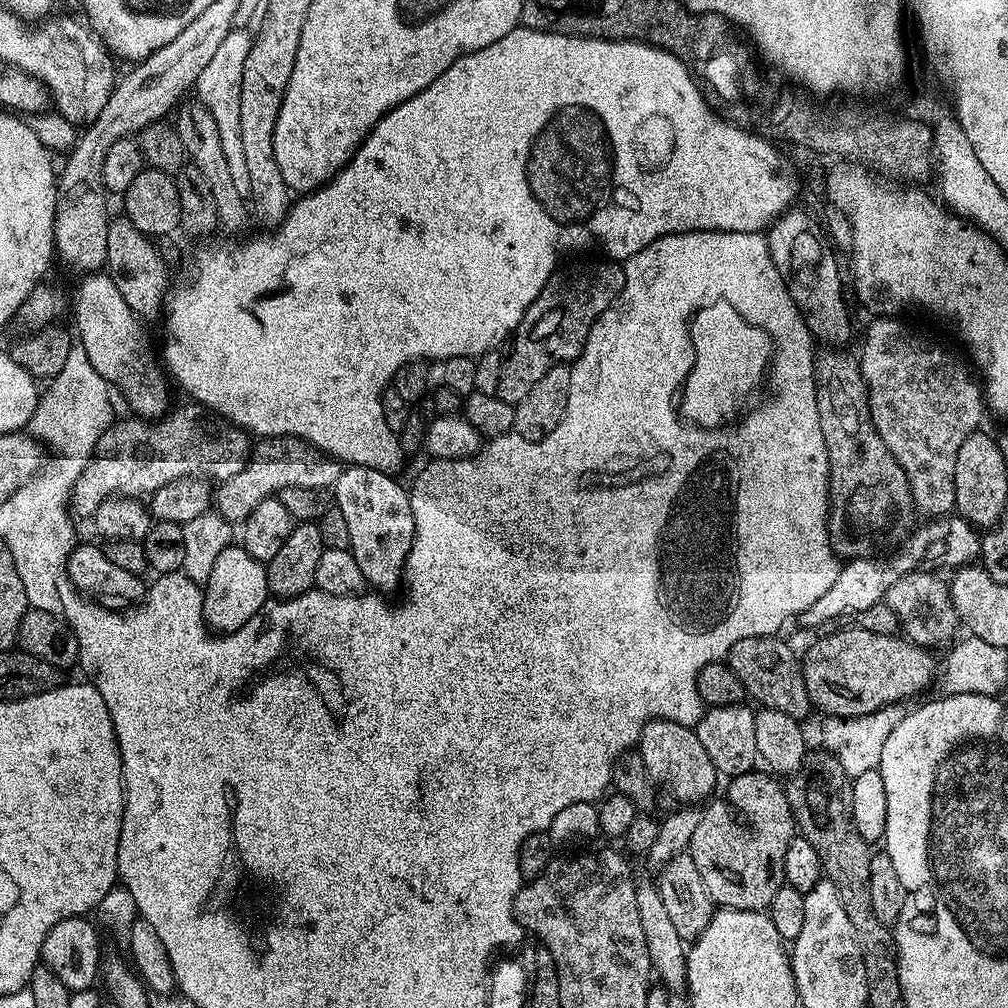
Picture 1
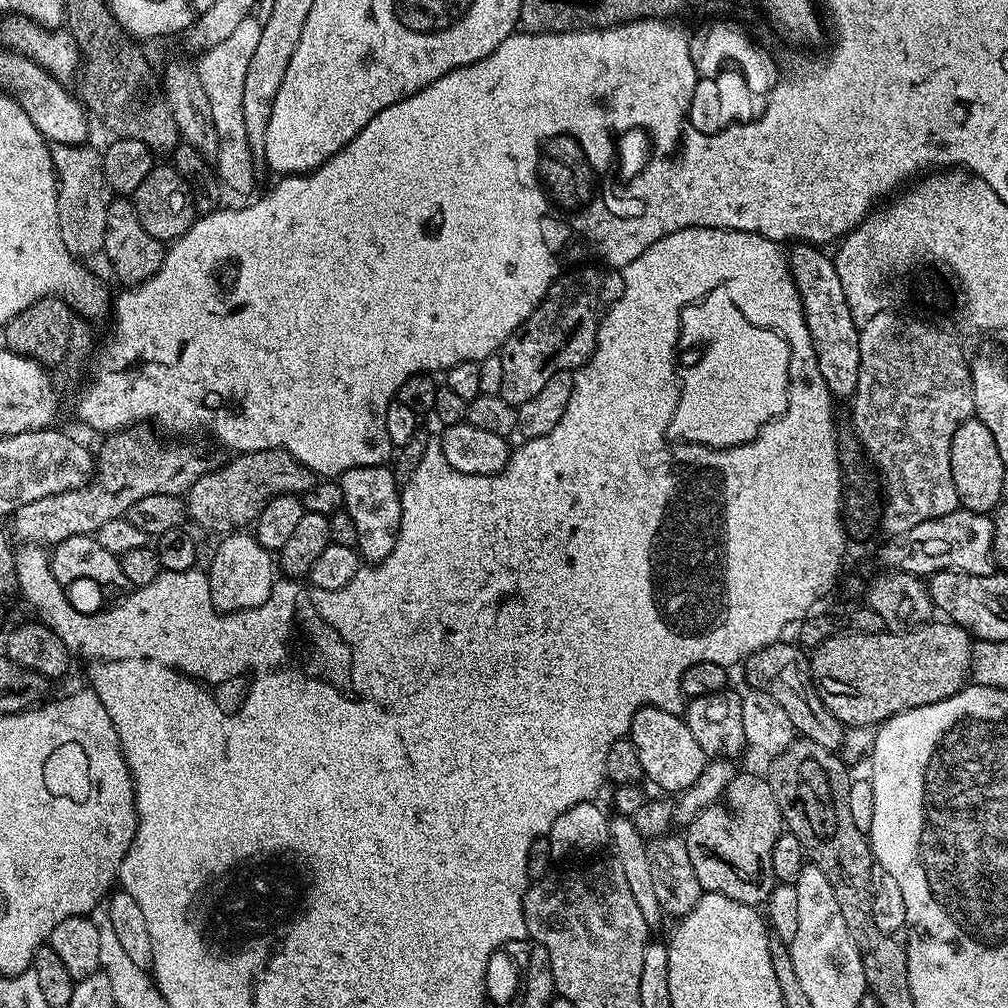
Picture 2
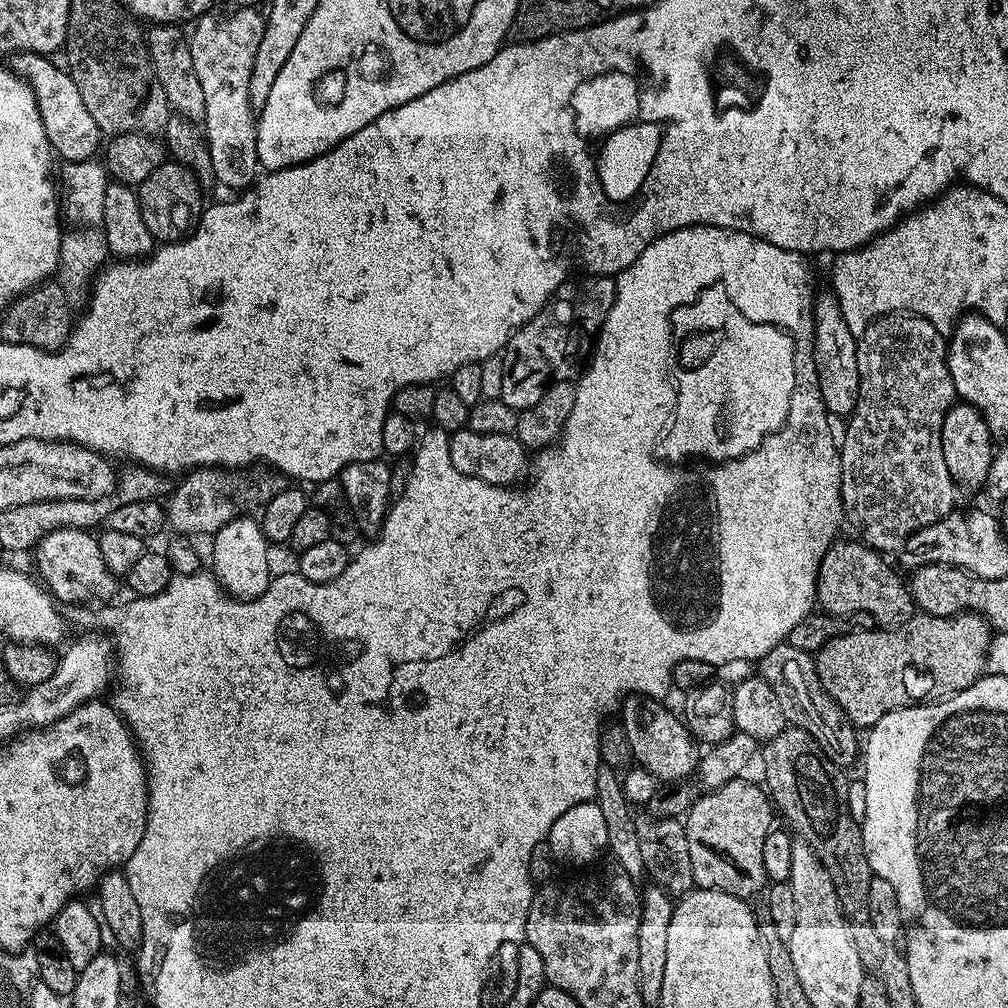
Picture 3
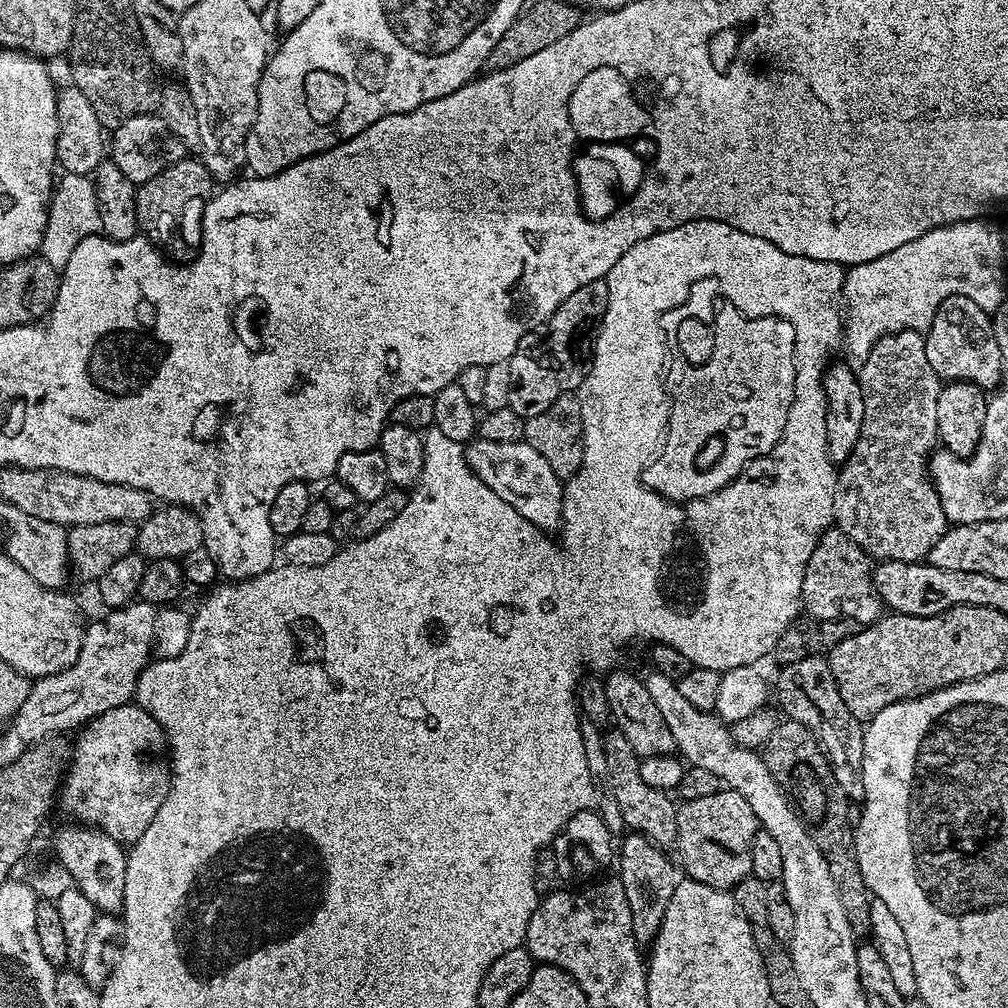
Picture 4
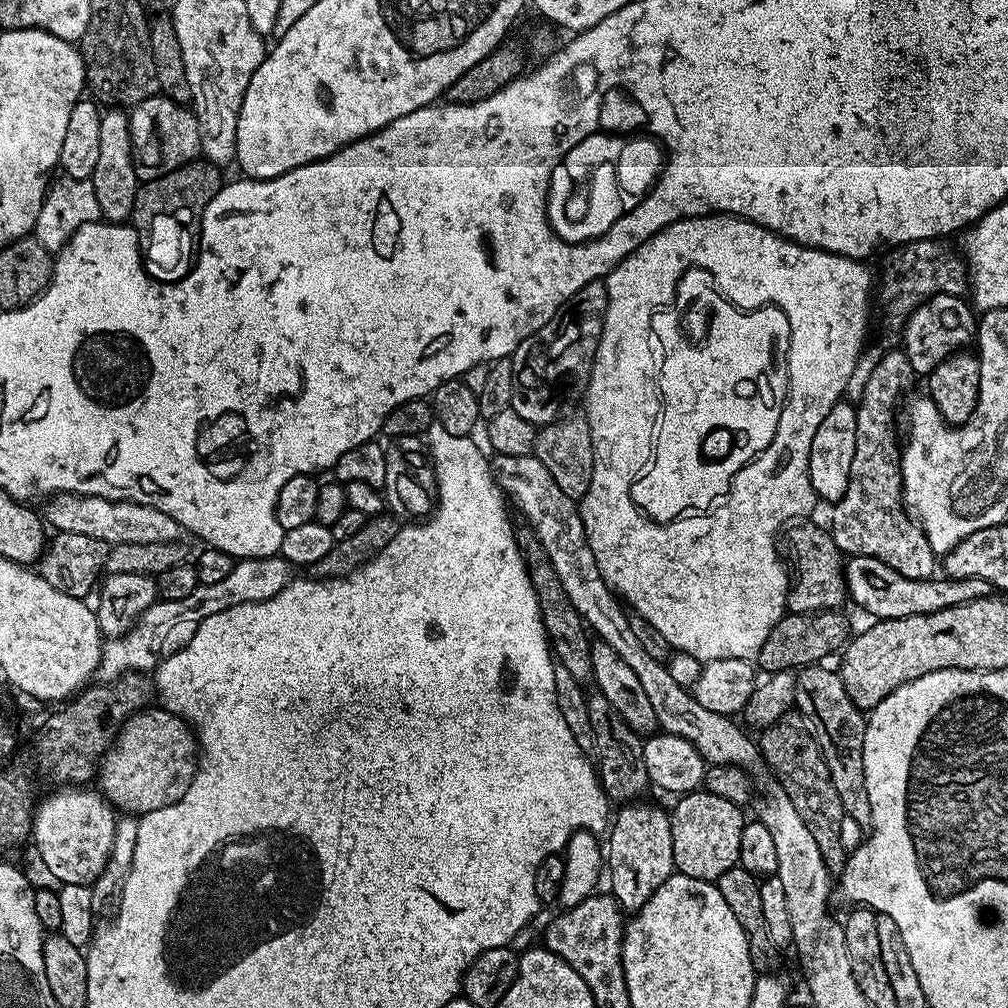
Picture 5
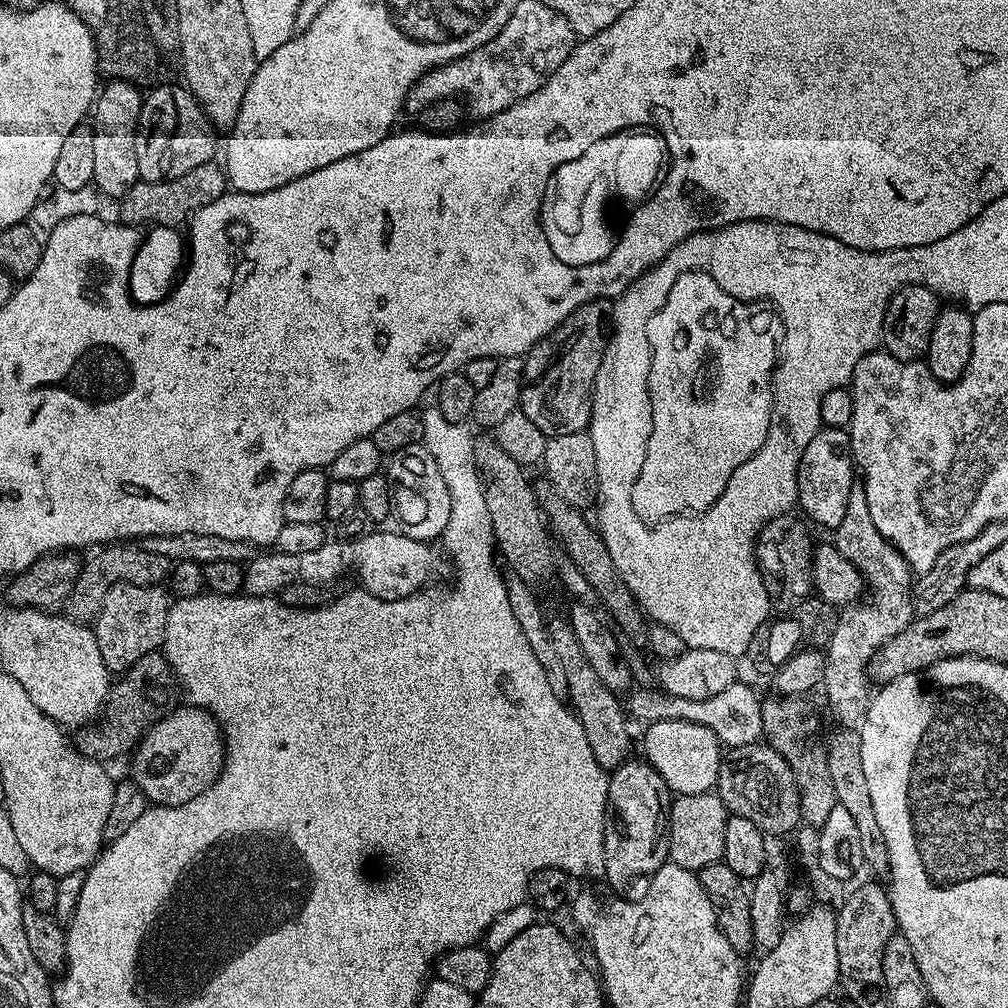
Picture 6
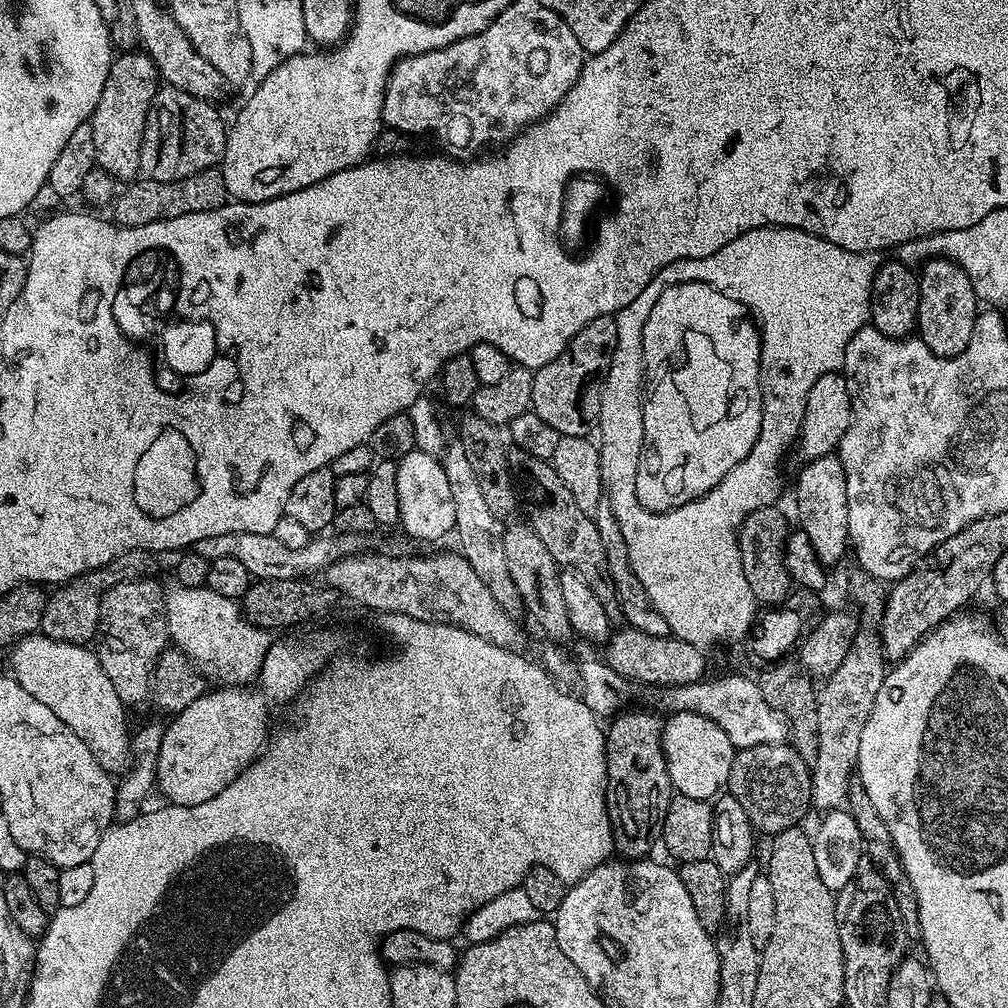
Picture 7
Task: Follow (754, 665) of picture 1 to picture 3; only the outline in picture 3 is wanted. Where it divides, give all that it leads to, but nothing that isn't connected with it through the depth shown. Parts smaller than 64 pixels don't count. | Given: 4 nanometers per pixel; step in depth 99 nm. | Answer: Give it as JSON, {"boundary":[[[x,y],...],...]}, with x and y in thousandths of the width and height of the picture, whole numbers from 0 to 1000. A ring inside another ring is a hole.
{"boundary":[[[780,637],[768,641],[760,650],[753,652],[753,670],[768,685],[773,698],[776,700],[776,708],[783,719],[795,722],[803,726],[809,734],[823,747],[825,755],[830,762],[840,763],[840,758],[850,757],[851,723],[841,710],[829,697],[827,692],[815,681],[815,677],[810,668],[810,656],[807,648],[797,647]]]}

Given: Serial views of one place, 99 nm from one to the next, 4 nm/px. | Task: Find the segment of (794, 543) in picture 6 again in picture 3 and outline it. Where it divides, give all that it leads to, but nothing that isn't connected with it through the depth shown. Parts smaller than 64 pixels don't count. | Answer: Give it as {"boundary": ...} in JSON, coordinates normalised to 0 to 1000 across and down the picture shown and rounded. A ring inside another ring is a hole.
{"boundary":[[[830,535],[813,559],[810,570],[811,600],[822,611],[843,613],[848,607],[858,607],[877,625],[898,619],[907,610],[905,589],[898,572],[896,575],[870,545],[853,536],[837,535]]]}

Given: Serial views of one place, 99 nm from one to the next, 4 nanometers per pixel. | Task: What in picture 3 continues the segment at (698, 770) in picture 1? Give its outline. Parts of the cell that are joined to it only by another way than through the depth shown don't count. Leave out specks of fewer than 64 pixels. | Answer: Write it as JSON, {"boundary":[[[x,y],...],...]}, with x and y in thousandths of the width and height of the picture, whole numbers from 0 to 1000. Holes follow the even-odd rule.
{"boundary":[[[627,688],[618,695],[614,703],[613,710],[621,724],[621,732],[627,741],[630,757],[649,768],[655,776],[686,771],[692,762],[691,735],[683,725],[678,713],[655,698],[658,697],[646,690]]]}

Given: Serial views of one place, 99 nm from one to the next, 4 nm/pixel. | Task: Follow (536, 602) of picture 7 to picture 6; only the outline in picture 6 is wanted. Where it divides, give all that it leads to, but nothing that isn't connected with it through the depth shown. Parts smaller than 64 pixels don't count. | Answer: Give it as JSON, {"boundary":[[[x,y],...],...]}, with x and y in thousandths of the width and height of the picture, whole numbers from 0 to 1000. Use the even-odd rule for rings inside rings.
{"boundary":[[[548,613],[543,618],[551,648],[557,653],[558,662],[562,665],[564,682],[563,693],[565,695],[566,705],[571,707],[574,725],[581,728],[581,736],[585,736],[585,744],[589,744],[592,756],[600,764],[611,762],[624,753],[626,746],[623,745],[627,742],[627,730],[623,727],[625,714],[617,701],[616,691],[597,681],[597,676],[593,674],[593,669],[589,669],[585,657],[581,657],[581,649],[577,649],[577,641],[573,641],[573,633],[569,633],[569,625],[563,614]]]}

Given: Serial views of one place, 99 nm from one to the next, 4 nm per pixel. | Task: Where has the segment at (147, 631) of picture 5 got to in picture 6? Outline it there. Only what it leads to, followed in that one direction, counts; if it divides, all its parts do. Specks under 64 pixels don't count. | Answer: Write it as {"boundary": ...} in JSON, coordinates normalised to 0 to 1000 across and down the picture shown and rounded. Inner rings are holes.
{"boundary":[[[370,526],[364,532],[354,536],[338,536],[336,534],[326,535],[315,546],[305,550],[284,550],[277,546],[266,546],[263,552],[253,551],[245,557],[242,565],[242,587],[247,591],[273,592],[281,588],[282,584],[292,582],[294,579],[309,579],[314,581],[325,581],[328,575],[341,571],[344,567],[350,567],[358,575],[360,586],[366,587],[380,595],[398,595],[418,586],[430,577],[437,577],[439,571],[447,572],[450,567],[445,553],[436,543],[420,536],[412,536],[406,532],[397,531],[396,527],[376,528]]]}

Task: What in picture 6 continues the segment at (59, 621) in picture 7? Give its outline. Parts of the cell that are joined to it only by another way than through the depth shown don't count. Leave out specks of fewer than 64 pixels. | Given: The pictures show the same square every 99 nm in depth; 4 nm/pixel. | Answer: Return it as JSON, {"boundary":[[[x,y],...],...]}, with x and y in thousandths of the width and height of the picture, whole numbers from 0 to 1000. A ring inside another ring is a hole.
{"boundary":[[[112,538],[92,547],[91,553],[82,557],[73,585],[69,585],[65,607],[76,617],[87,617],[99,608],[101,597],[114,579],[136,579],[137,581],[162,580],[168,574],[172,557],[145,546],[135,538]],[[95,548],[95,549],[94,549]],[[163,575],[163,576],[162,576]]]}

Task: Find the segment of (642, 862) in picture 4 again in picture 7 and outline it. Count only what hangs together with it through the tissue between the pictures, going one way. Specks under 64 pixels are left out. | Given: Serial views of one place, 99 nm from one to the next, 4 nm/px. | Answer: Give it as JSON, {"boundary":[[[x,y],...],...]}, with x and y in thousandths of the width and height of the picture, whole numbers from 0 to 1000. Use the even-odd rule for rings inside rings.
{"boundary":[[[620,704],[610,711],[606,715],[607,719],[602,719],[601,729],[599,732],[599,751],[601,752],[601,804],[603,805],[603,811],[605,812],[605,819],[607,820],[607,836],[612,846],[616,845],[619,849],[631,849],[627,851],[639,851],[644,848],[643,845],[647,841],[647,836],[652,836],[653,830],[657,825],[657,814],[661,812],[661,804],[663,803],[663,797],[667,794],[669,789],[669,783],[665,776],[665,768],[661,764],[661,752],[659,751],[659,745],[657,744],[657,724],[659,723],[659,714],[656,713],[650,705],[638,704],[639,706],[627,706],[631,704]]]}

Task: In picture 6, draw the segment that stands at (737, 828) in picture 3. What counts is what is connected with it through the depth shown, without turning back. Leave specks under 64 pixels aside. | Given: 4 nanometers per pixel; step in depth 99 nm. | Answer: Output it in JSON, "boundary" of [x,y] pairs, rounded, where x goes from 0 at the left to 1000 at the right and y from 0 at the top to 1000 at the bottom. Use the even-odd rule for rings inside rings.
{"boundary":[[[709,785],[684,790],[671,790],[663,810],[663,852],[666,856],[693,866],[695,861],[713,857],[718,852],[722,801]]]}

